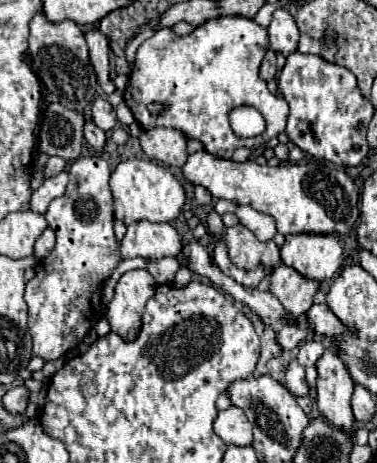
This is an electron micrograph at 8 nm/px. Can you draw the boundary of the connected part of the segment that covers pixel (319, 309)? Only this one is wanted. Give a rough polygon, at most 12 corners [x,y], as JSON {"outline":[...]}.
{"outline":[[328,305],[312,307],[308,321],[316,333],[340,337],[354,331]]}

